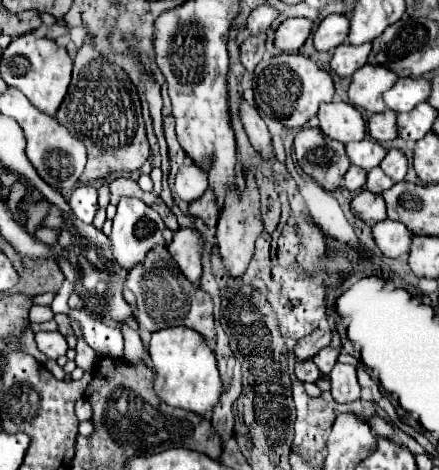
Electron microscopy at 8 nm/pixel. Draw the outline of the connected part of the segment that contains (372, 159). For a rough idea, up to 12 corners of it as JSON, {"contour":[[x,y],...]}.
{"contour":[[375,140],[347,144],[351,164],[371,170],[385,158]]}

